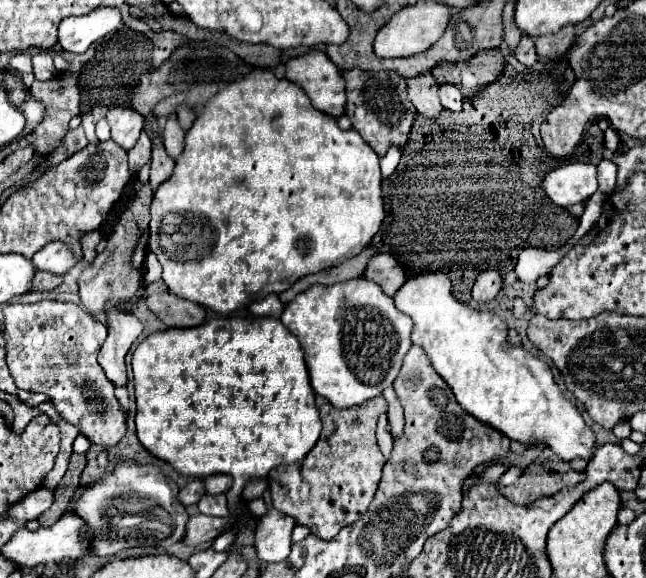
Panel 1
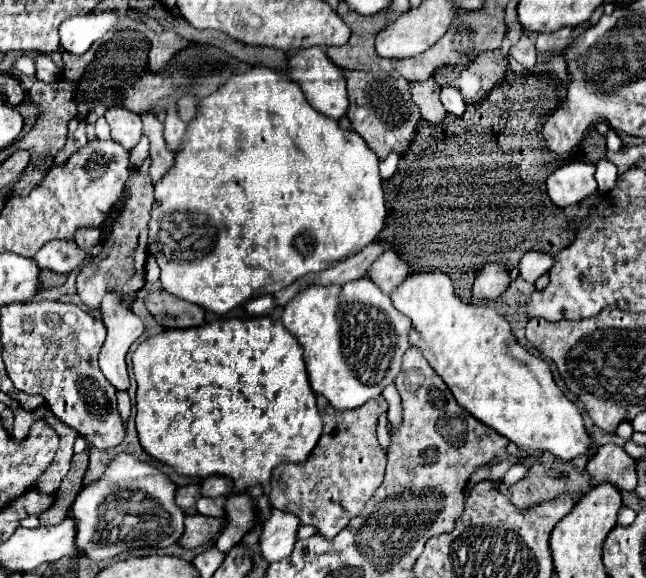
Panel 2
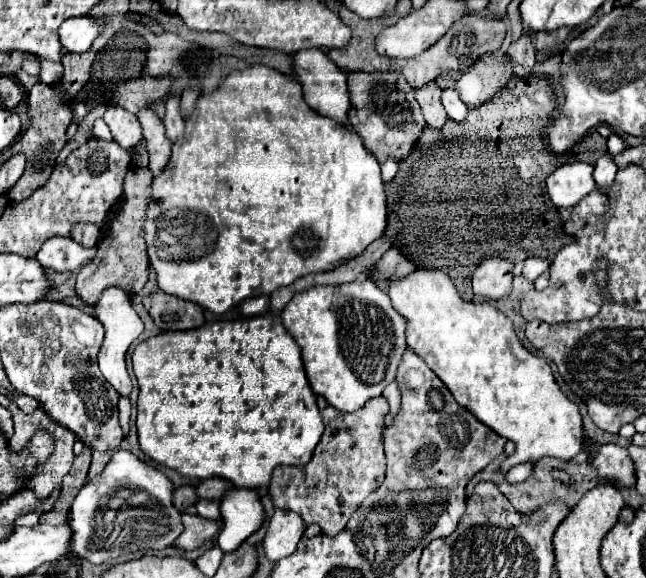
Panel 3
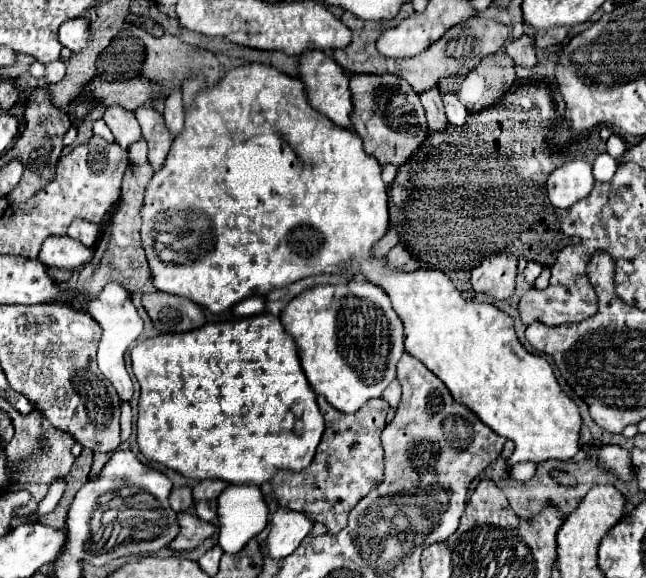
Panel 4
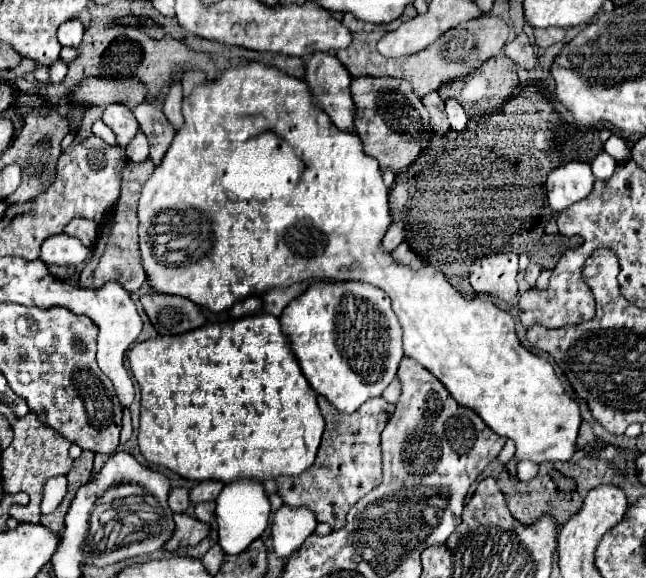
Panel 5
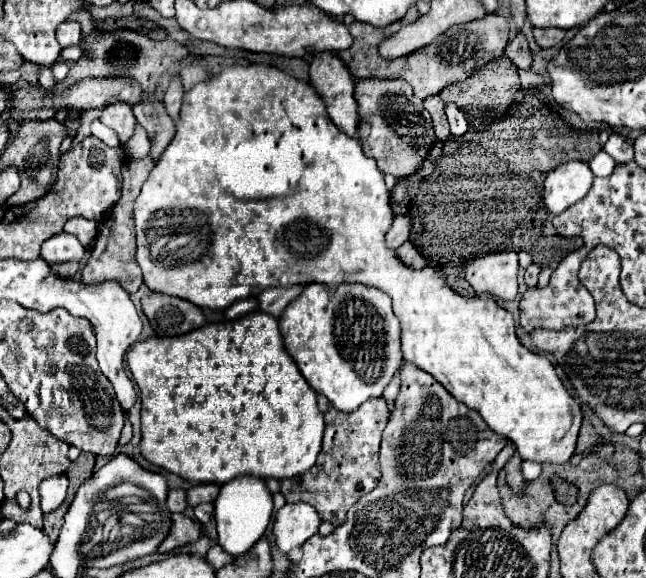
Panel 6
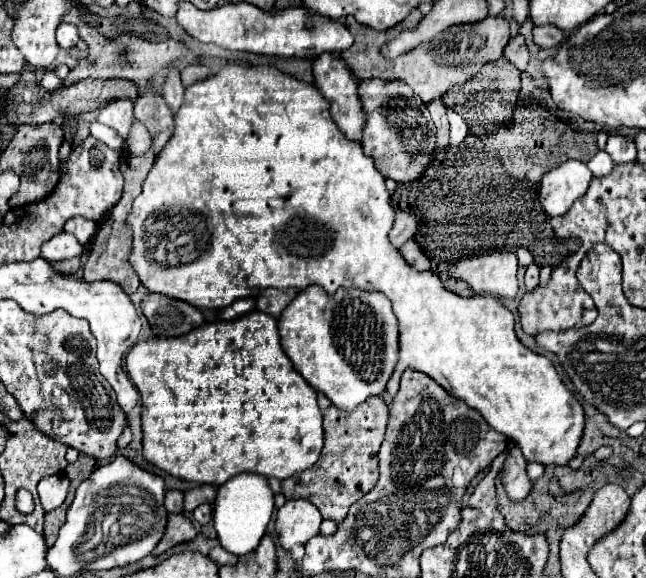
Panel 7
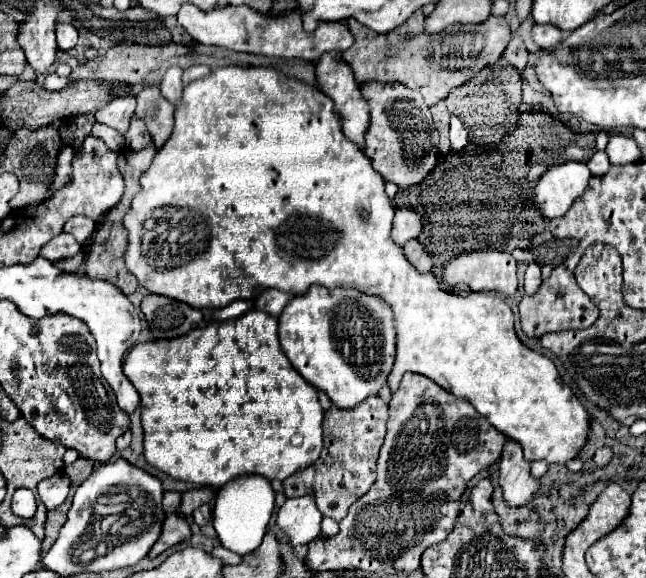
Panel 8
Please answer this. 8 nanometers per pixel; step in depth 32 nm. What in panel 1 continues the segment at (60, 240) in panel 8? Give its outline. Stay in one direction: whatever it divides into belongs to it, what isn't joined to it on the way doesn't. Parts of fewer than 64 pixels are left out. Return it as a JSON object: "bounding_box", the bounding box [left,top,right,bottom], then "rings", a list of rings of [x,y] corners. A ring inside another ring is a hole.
{"bounding_box":[32,242,78,274],"rings":[[[50,242],[38,254],[34,254],[32,262],[38,270],[48,270],[52,274],[64,274],[74,264],[78,264],[78,258],[64,242]]]}

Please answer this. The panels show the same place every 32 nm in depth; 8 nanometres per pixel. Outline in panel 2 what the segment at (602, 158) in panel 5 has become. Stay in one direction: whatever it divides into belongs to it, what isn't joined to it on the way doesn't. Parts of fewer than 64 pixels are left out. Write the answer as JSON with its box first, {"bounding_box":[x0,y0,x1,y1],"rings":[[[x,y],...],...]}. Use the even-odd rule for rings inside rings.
{"bounding_box":[596,158,618,192],"rings":[[[603,158],[596,164],[596,182],[598,182],[598,192],[608,192],[614,188],[618,175],[618,169],[610,160]]]}

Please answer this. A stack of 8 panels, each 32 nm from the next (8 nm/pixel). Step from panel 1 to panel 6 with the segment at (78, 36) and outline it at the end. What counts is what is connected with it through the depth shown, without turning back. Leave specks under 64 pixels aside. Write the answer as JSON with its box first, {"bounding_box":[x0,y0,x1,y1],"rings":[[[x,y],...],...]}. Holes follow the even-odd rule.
{"bounding_box":[56,22,82,48],"rings":[[[62,22],[56,30],[56,40],[60,42],[62,48],[68,48],[68,46],[76,46],[80,40],[82,40],[82,34],[80,34],[80,24],[78,22]]]}

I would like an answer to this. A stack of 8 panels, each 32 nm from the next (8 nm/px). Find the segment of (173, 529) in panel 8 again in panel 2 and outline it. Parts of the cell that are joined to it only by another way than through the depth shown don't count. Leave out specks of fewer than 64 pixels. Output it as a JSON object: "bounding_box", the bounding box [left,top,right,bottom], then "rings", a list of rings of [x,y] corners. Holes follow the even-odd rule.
{"bounding_box":[178,514,224,548],"rings":[[[186,514],[184,516],[184,534],[180,536],[178,544],[182,548],[196,548],[196,546],[202,546],[210,540],[214,540],[222,528],[224,528],[224,520],[222,518],[206,518],[206,516],[200,516],[200,514]]]}

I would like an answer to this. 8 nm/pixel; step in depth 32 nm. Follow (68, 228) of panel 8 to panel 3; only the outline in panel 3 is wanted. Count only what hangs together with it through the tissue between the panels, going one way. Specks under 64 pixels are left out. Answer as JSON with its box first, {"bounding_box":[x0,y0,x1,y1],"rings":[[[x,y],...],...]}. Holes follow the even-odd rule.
{"bounding_box":[70,224,100,248],"rings":[[[74,224],[70,236],[72,236],[76,242],[80,242],[82,246],[92,248],[92,246],[98,244],[100,228],[98,228],[96,224]]]}

